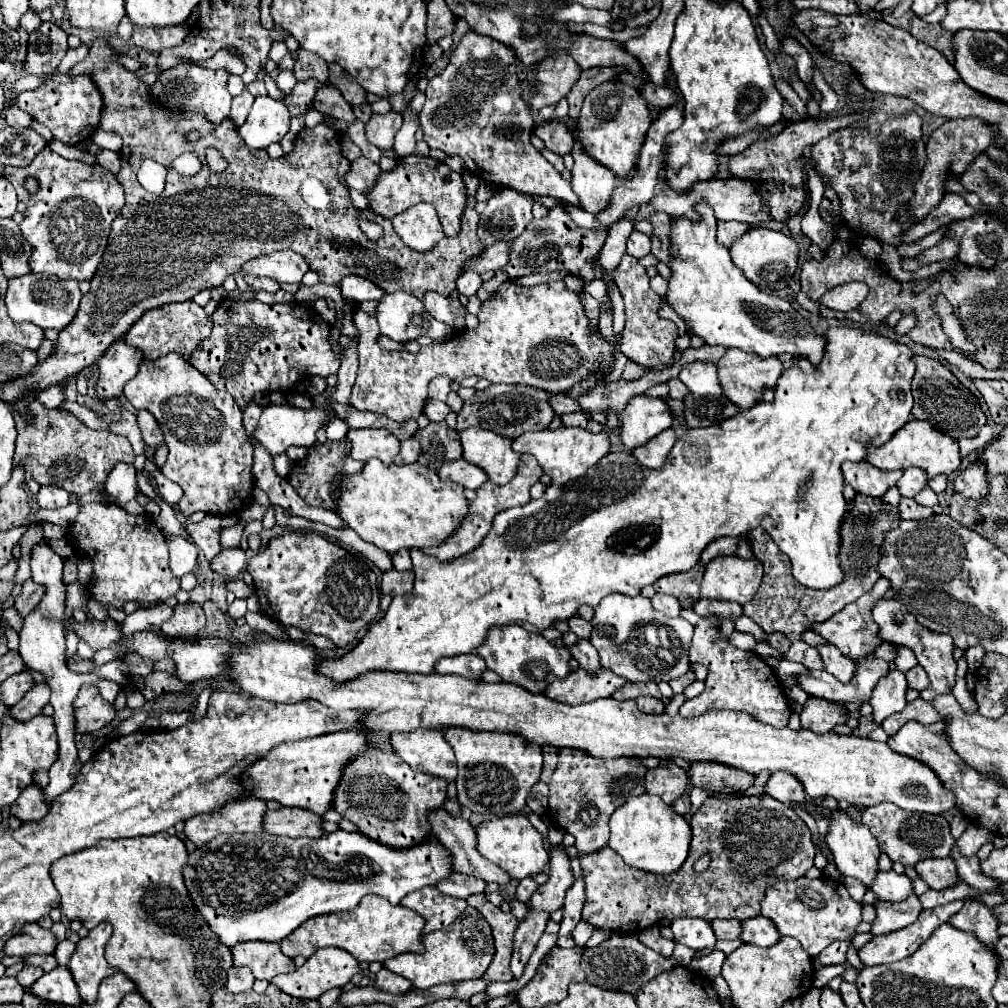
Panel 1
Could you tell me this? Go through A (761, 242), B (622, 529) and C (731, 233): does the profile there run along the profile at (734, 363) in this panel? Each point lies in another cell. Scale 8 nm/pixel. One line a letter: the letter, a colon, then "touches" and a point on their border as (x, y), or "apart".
A: apart
B: touches (751, 406)
C: apart

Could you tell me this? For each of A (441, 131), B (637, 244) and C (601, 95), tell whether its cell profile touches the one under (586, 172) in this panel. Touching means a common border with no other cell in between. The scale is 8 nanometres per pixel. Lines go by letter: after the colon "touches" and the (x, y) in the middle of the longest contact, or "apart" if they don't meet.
A: touches (575, 193)
B: apart
C: touches (595, 158)

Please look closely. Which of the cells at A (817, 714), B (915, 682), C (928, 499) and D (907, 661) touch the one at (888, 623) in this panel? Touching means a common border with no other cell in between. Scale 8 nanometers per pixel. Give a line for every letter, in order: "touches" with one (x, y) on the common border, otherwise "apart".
A: apart
B: touches (926, 676)
C: apart
D: touches (910, 650)

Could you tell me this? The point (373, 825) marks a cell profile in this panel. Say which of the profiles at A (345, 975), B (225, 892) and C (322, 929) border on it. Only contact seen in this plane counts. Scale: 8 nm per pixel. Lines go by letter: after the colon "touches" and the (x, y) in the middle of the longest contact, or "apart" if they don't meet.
A: apart
B: touches (389, 846)
C: apart

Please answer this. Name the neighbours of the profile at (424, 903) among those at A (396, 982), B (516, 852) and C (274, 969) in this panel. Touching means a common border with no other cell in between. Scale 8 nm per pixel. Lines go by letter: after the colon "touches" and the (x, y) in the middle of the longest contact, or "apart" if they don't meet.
A: apart
B: apart
C: apart

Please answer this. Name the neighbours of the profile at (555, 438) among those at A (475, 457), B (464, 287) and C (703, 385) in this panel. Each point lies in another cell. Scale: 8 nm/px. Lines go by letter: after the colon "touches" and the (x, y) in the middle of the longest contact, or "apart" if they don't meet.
A: touches (514, 450)
B: apart
C: apart

